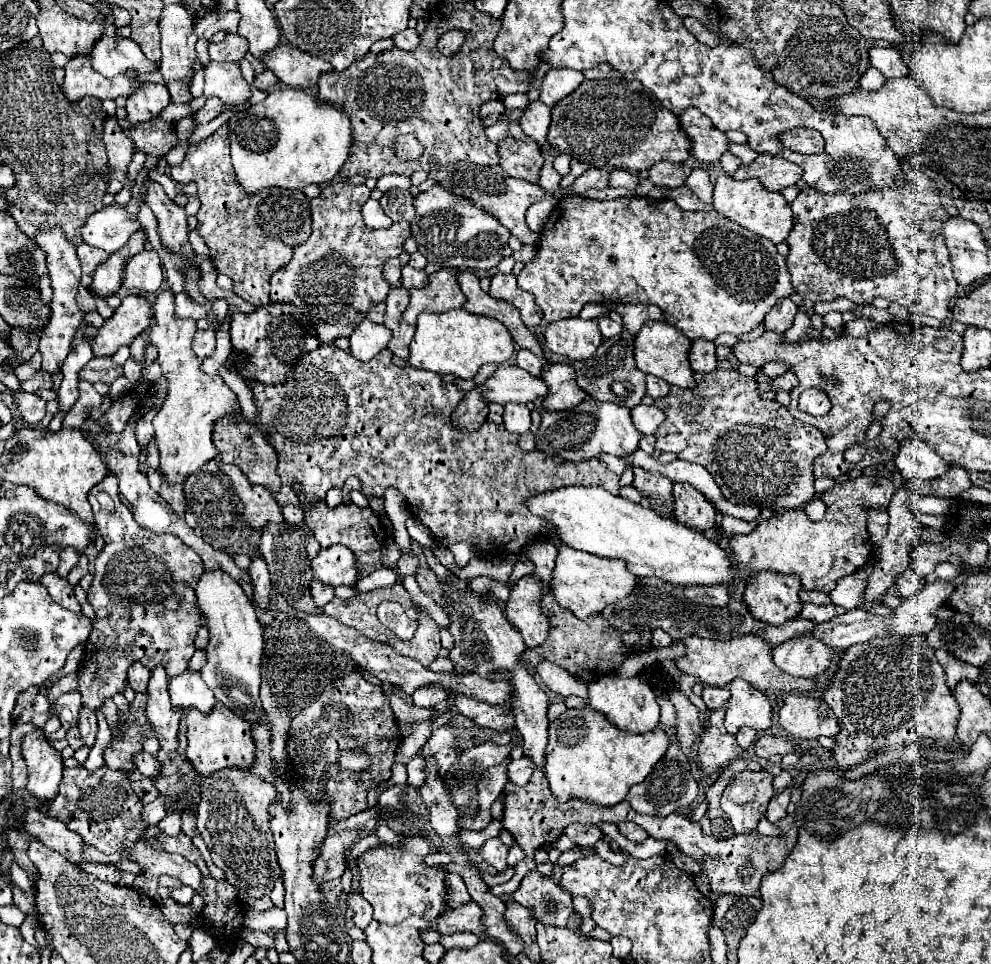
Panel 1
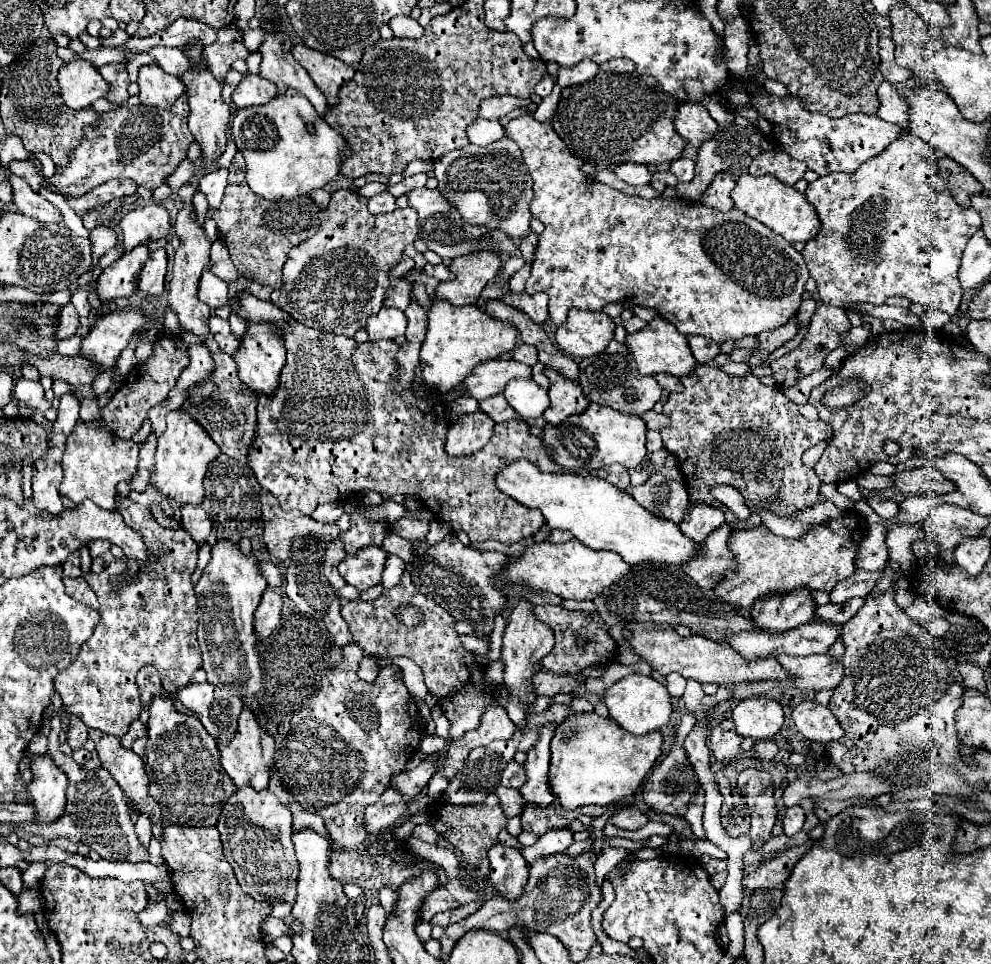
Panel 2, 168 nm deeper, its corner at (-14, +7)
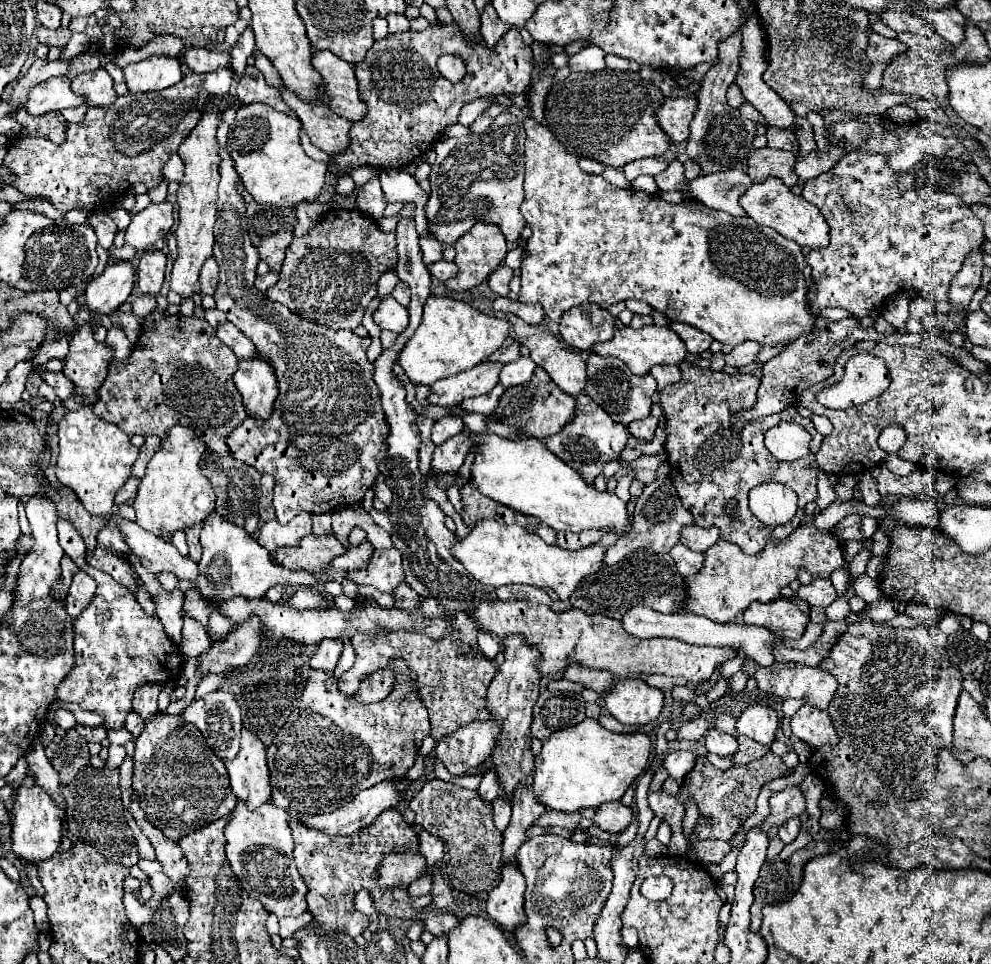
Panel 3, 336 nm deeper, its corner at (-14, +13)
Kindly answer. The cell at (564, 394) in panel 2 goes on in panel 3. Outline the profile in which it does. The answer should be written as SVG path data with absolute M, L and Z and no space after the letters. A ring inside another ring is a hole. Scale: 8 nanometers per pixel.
M536 367L536 377L522 385L522 387L510 387L500 399L500 405L496 409L496 417L506 417L502 423L500 421L488 421L488 429L500 437L516 439L522 435L532 435L538 439L544 439L548 435L558 433L570 419L574 419L574 403L576 399L572 395L566 395L552 379L546 375L542 367ZM540 381L540 387L538 387ZM518 433L518 435L516 435Z

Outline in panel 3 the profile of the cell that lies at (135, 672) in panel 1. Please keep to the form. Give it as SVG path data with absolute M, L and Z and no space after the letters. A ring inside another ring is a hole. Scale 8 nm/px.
M142 683L136 689L132 703L134 703L134 711L140 713L142 719L150 719L158 711L156 699L158 699L160 691L162 691L160 683Z

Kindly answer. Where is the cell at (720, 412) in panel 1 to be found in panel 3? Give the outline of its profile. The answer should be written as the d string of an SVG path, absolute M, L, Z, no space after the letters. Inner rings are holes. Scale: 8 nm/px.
M690 361L680 363L682 381L666 387L662 391L660 403L666 419L666 455L668 463L672 467L672 481L676 485L676 491L682 499L682 505L694 515L694 523L700 527L712 527L716 525L722 531L722 539L734 541L740 545L746 553L758 553L764 549L770 535L776 539L786 539L804 519L804 507L810 501L816 501L816 471L808 471L808 467L814 463L814 459L800 459L800 461L778 461L764 445L764 433L784 421L800 421L800 425L810 431L812 445L816 445L812 451L816 453L822 443L822 435L814 429L812 419L802 417L794 405L786 407L778 415L770 415L764 419L758 419L754 423L744 421L738 415L738 421L732 419L734 411L742 413L756 405L758 399L758 383L760 379L752 373L736 373L728 375L724 371L712 371L712 369L700 369L694 367ZM758 483L784 483L792 487L798 493L798 511L796 519L792 519L786 525L768 527L762 521L754 517L754 513L748 509L748 491L756 487ZM728 499L738 501L736 519L730 519L730 515L724 511L724 505Z

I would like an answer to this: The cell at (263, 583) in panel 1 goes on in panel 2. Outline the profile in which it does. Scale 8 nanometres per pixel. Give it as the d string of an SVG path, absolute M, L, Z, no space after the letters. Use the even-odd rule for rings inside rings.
M266 589L254 613L254 631L258 633L260 643L264 643L280 623L280 607L282 607L280 589Z

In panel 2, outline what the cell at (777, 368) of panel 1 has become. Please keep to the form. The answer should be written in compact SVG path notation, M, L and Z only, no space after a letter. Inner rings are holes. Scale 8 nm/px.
M822 305L822 309L818 309L818 313L814 313L812 323L810 323L808 333L804 335L802 343L800 343L796 349L792 349L790 353L782 355L778 361L774 361L774 363L770 365L772 377L774 377L774 381L776 381L778 391L786 391L786 389L794 387L802 377L806 377L806 375L810 375L812 371L820 369L820 367L824 365L826 355L828 355L830 351L834 351L836 347L842 347L842 345L844 345L842 337L844 337L844 333L848 333L850 329L852 329L852 325L850 325L850 321L848 321L844 309L834 309L834 307L828 307L828 305Z

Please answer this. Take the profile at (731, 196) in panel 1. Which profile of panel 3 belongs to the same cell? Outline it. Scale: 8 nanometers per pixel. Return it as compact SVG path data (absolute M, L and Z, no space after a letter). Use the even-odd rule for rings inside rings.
M766 177L762 183L752 183L740 199L740 207L746 211L748 217L754 217L760 225L768 225L776 229L786 239L792 239L800 245L808 247L826 247L830 243L830 227L824 215L810 205L802 195L794 195L780 179Z

